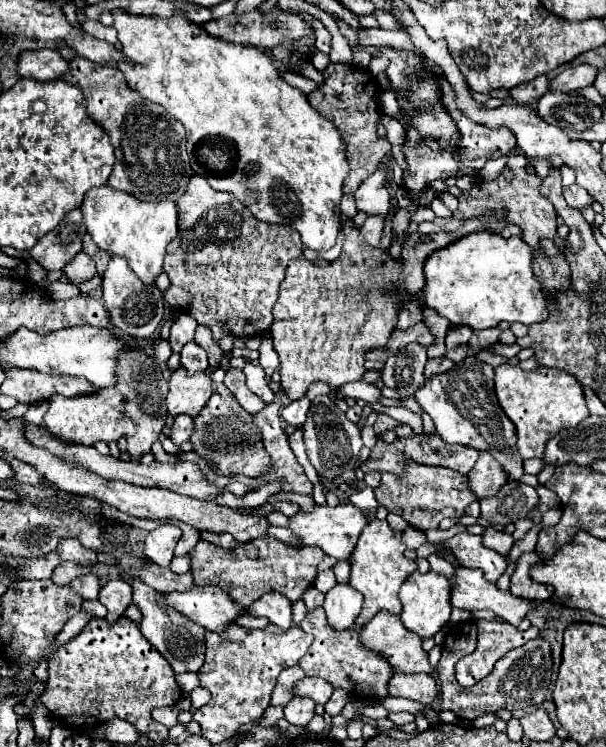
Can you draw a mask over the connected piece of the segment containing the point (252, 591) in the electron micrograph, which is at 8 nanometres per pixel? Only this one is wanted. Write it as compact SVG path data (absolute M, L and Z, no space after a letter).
M271 536L239 544L233 552L199 540L195 550L191 552L191 574L197 586L221 586L231 598L235 598L243 606L251 606L267 592L281 592L291 602L297 602L303 598L305 590L313 586L317 576L317 564L321 558L323 550L317 546L293 550Z

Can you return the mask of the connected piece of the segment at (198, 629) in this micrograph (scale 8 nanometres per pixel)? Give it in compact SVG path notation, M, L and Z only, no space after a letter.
M141 578L131 580L133 586L133 604L141 610L141 634L165 656L165 660L171 664L175 674L181 672L199 672L205 660L205 628L197 622L185 618L179 610L173 606L163 604L163 594L147 586Z

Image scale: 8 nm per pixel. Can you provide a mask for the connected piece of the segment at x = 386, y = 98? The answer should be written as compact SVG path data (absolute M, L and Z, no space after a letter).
M385 90L383 94L381 94L381 108L383 108L383 112L389 116L389 114L393 114L393 116L397 116L399 114L399 106L395 104L397 100L395 100L395 94L391 92L391 90Z

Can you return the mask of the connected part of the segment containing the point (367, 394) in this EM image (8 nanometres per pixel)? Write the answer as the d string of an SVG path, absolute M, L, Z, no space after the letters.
M351 382L351 384L345 384L339 388L339 392L343 396L349 396L349 398L355 398L355 400L365 400L365 402L371 402L375 404L379 398L381 398L381 390L369 382Z

